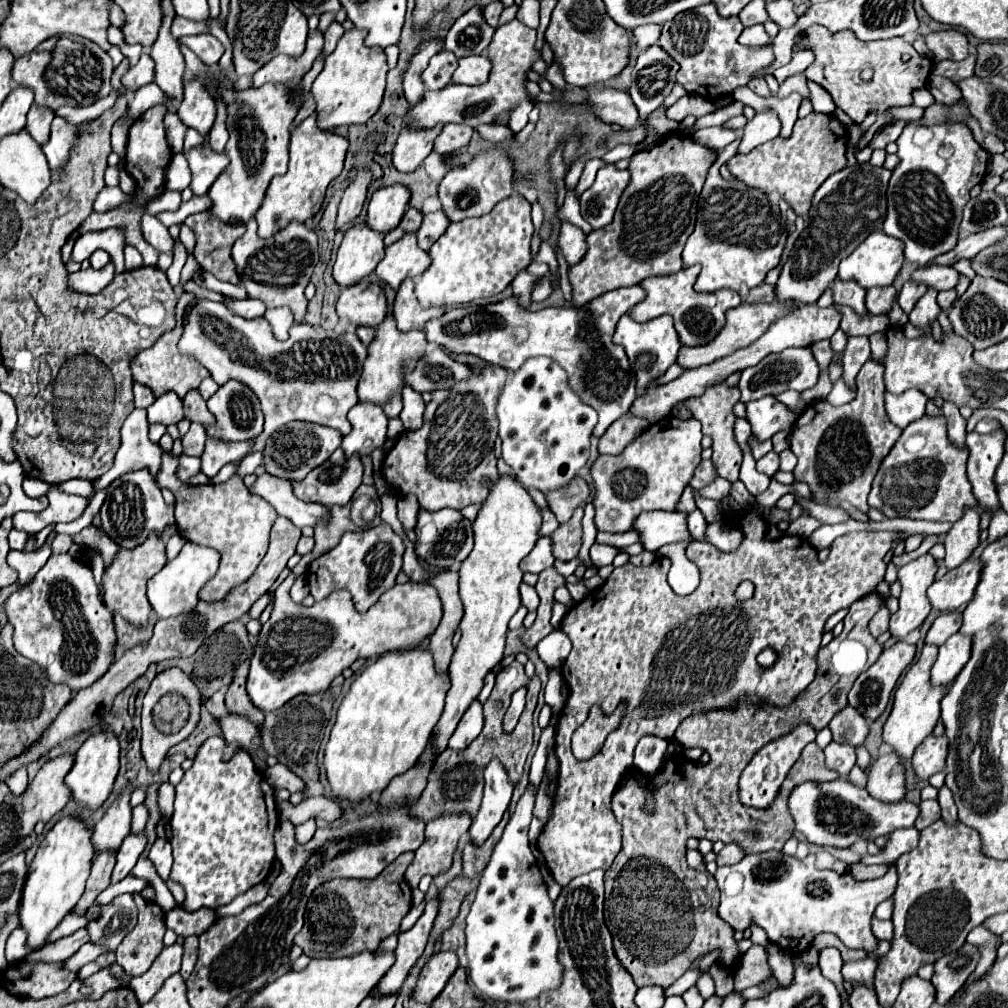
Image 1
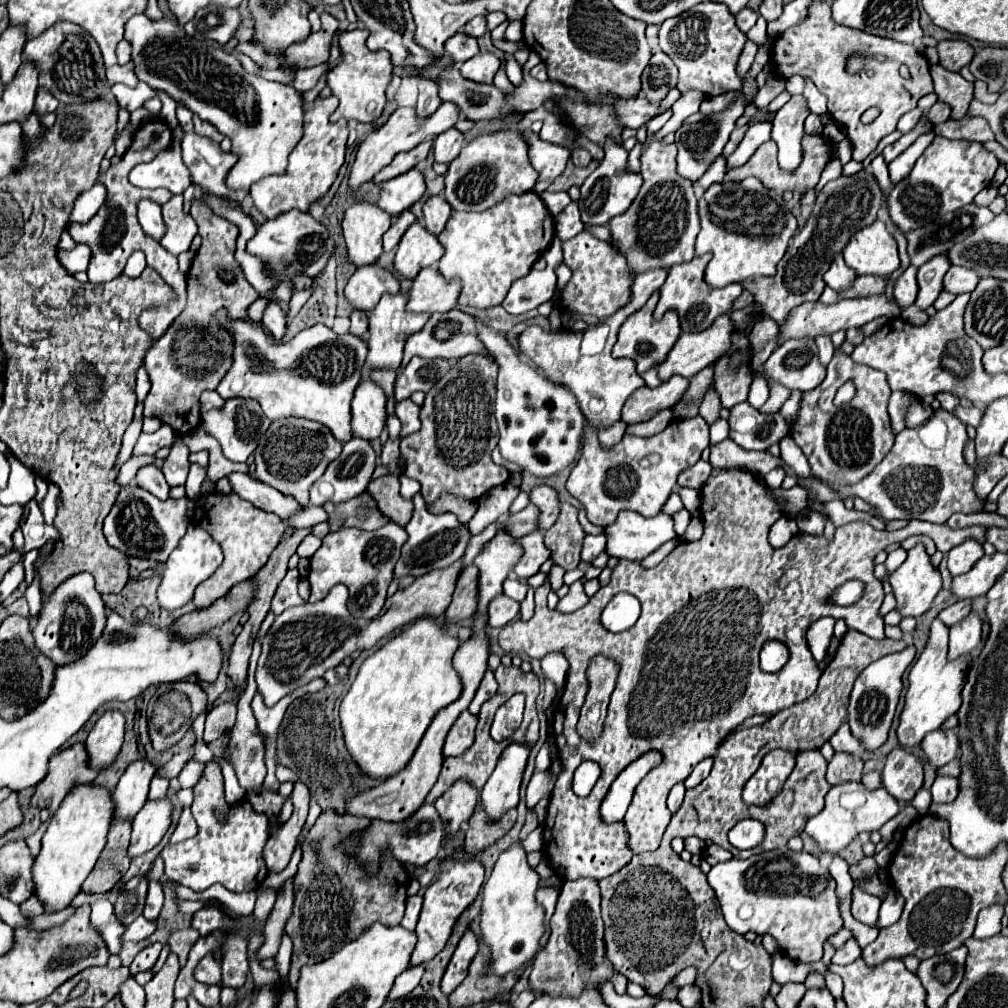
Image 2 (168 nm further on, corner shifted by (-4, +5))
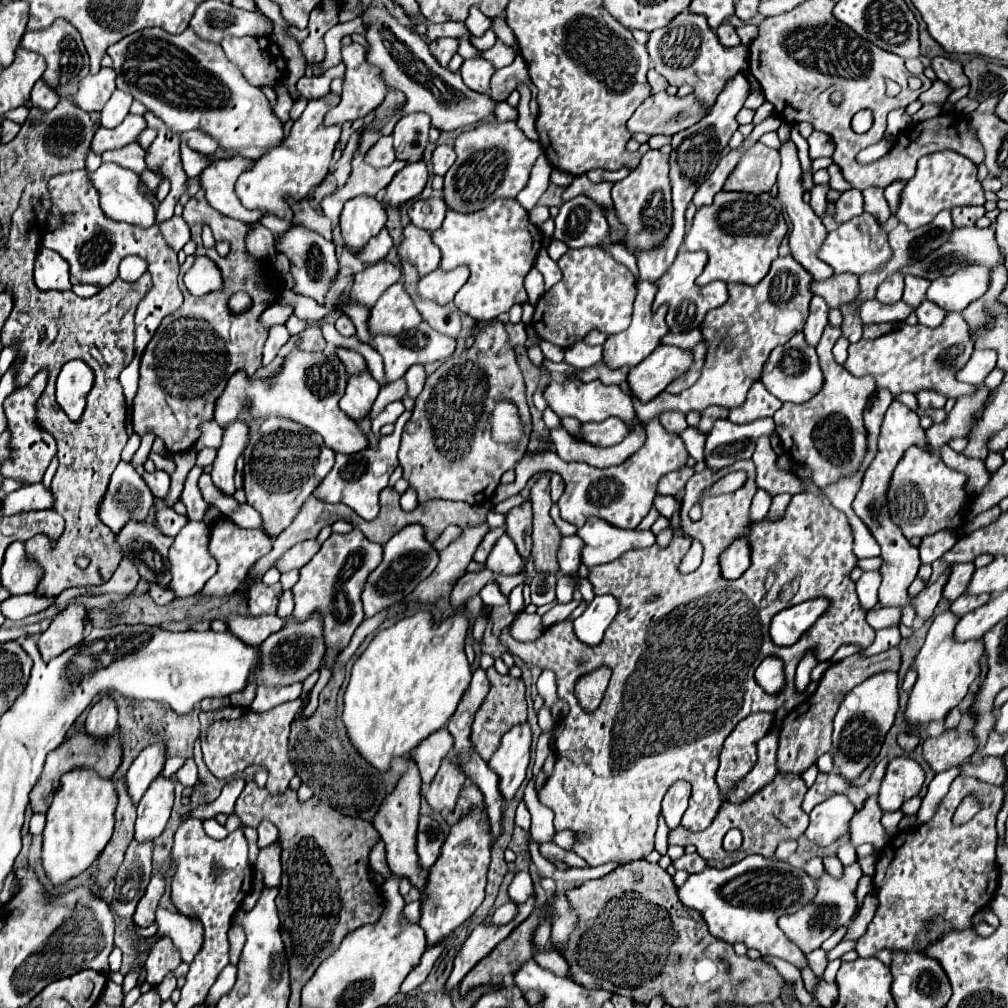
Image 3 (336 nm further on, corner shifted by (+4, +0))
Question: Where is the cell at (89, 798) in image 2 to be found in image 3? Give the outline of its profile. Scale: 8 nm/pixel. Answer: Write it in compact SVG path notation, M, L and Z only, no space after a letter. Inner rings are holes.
M74 769L62 775L60 787L46 813L46 827L42 833L42 867L52 885L64 885L72 877L84 873L102 853L112 837L116 803L118 793L114 783L98 777L92 769Z

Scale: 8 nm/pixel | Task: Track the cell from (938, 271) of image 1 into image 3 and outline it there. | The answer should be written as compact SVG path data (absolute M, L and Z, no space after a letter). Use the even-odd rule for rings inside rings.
M970 265L956 271L954 275L940 276L932 281L926 299L934 301L946 311L962 311L968 303L978 299L988 289L988 269Z

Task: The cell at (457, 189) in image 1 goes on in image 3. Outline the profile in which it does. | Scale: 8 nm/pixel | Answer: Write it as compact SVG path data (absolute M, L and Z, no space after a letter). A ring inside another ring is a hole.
M482 123L464 131L456 139L456 161L444 175L444 201L448 209L458 213L474 213L488 207L496 199L516 199L530 181L530 171L542 155L538 141L532 141L516 123Z

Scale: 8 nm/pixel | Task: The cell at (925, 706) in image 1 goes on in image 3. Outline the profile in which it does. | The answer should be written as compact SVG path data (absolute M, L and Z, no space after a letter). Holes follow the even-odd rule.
M950 611L934 617L926 641L922 649L918 651L914 659L914 669L918 673L918 679L910 691L910 699L904 711L904 719L908 725L920 729L928 721L944 719L950 709L958 707L958 703L966 697L970 683L978 677L978 661L984 653L982 641L966 641L966 643L956 643L952 639L954 627L958 623L958 617L952 615Z

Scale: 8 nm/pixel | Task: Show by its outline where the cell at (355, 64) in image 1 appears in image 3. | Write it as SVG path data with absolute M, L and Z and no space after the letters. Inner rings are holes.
M350 43L350 45L342 47L342 55L344 55L344 65L346 65L344 89L342 89L340 103L334 109L330 109L324 117L324 123L328 123L328 125L342 125L346 121L364 119L368 113L372 113L384 101L384 95L388 93L386 85L378 77L378 69L366 61L366 49L362 45Z

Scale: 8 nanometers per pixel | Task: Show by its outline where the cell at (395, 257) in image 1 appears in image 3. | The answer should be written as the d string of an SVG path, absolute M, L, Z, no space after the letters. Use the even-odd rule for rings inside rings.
M416 225L404 229L404 239L398 245L398 259L408 261L418 269L418 275L424 277L440 265L440 249L432 243L430 233L422 231Z

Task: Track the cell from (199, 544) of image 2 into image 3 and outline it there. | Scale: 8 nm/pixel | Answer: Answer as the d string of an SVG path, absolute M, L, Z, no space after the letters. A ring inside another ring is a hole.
M188 521L182 527L182 531L174 537L174 543L168 553L168 561L170 561L170 573L172 573L170 589L174 591L174 595L180 599L198 595L204 583L216 573L216 561L208 553L208 525L202 521Z

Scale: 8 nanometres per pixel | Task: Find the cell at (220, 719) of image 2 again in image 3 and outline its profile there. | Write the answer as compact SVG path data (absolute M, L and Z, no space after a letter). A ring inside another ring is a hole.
M186 759L184 767L180 767L180 771L176 771L176 779L184 785L184 787L192 787L198 781L198 771L196 771L196 763L194 759Z

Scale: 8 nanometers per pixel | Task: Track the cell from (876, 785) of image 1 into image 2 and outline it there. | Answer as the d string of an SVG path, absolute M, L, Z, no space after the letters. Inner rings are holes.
M894 748L882 770L882 786L900 802L910 802L924 784L922 760L906 748Z

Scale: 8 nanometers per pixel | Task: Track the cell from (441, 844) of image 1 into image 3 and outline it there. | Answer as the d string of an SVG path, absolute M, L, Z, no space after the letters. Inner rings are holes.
M446 757L430 785L430 791L426 793L428 805L434 811L450 813L452 807L456 807L456 799L460 799L460 787L464 787L464 781L466 775L452 765L450 757Z

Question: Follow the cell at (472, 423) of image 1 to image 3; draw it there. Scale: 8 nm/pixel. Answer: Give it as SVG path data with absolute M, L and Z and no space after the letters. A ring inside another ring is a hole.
M494 319L488 323L480 323L474 331L478 331L474 345L462 357L442 361L442 365L426 379L424 391L418 395L412 417L406 423L404 433L402 433L398 459L404 469L404 479L418 493L418 503L426 503L428 499L452 499L452 501L464 501L470 505L490 501L494 495L494 489L500 483L502 473L508 469L514 469L516 463L524 457L526 447L528 447L526 439L514 447L496 445L492 441L490 415L494 411L494 403L500 397L508 397L516 401L524 417L524 423L530 423L530 407L526 401L526 385L522 379L522 371L516 363L514 349L508 343L504 325Z

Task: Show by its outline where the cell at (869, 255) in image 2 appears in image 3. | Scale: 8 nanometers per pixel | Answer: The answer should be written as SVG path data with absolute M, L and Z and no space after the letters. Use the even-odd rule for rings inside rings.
M864 211L862 215L852 217L850 221L842 223L838 229L830 231L818 255L834 269L834 273L864 275L880 271L892 257L892 249L886 241L886 231L876 223L876 219L872 219L872 215Z

